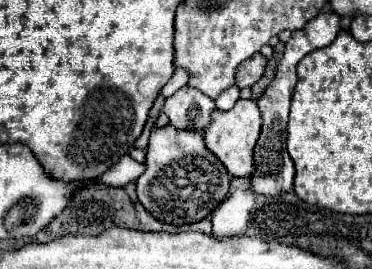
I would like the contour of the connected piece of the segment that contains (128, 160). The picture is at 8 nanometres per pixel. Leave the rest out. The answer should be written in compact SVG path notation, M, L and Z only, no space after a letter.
M124 154L124 158L120 158L120 162L116 162L114 166L110 166L106 170L106 174L98 176L94 182L102 182L106 186L126 186L128 182L138 180L138 176L146 170L144 164L136 162L130 154Z

